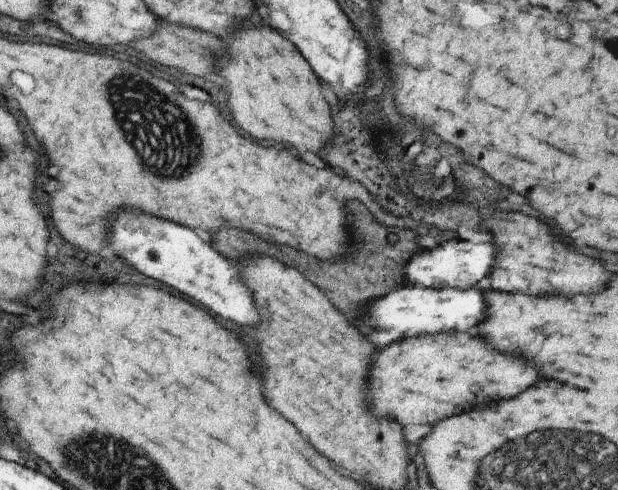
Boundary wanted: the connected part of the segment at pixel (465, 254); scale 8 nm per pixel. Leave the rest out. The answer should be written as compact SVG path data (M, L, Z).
M451 239L435 245L433 250L425 246L427 252L413 252L411 260L405 266L405 280L411 286L429 286L429 288L469 288L475 286L479 278L487 276L495 260L495 244L471 244L469 241Z

